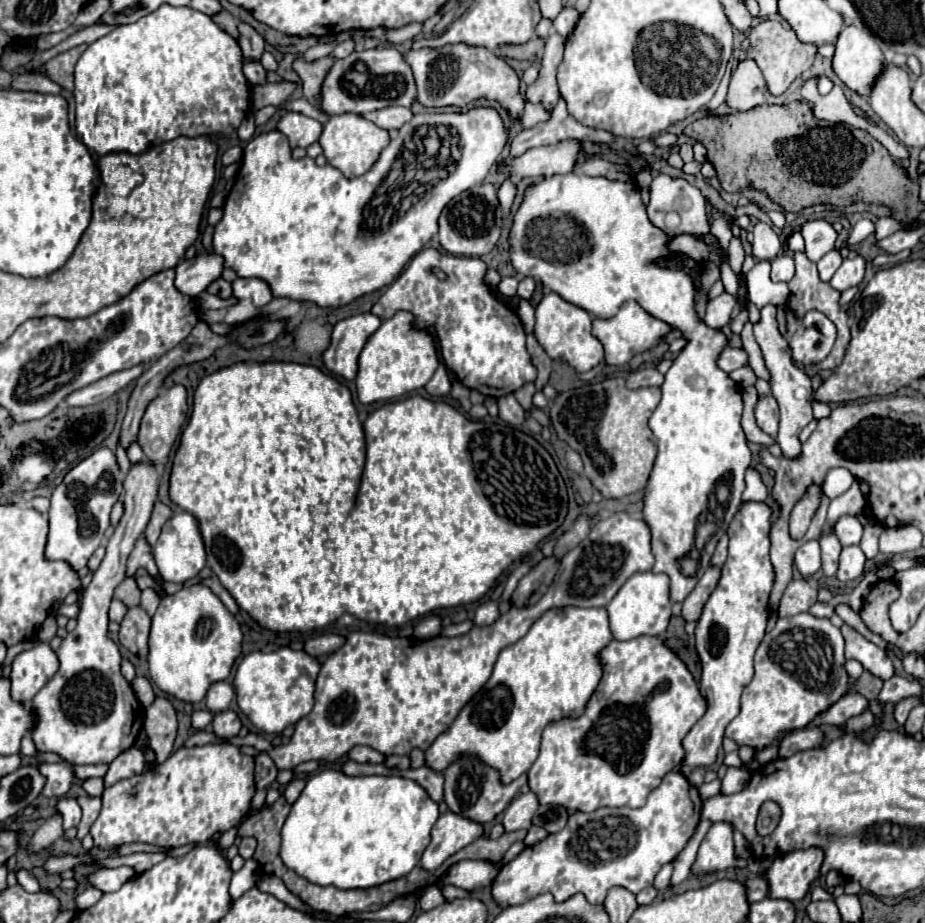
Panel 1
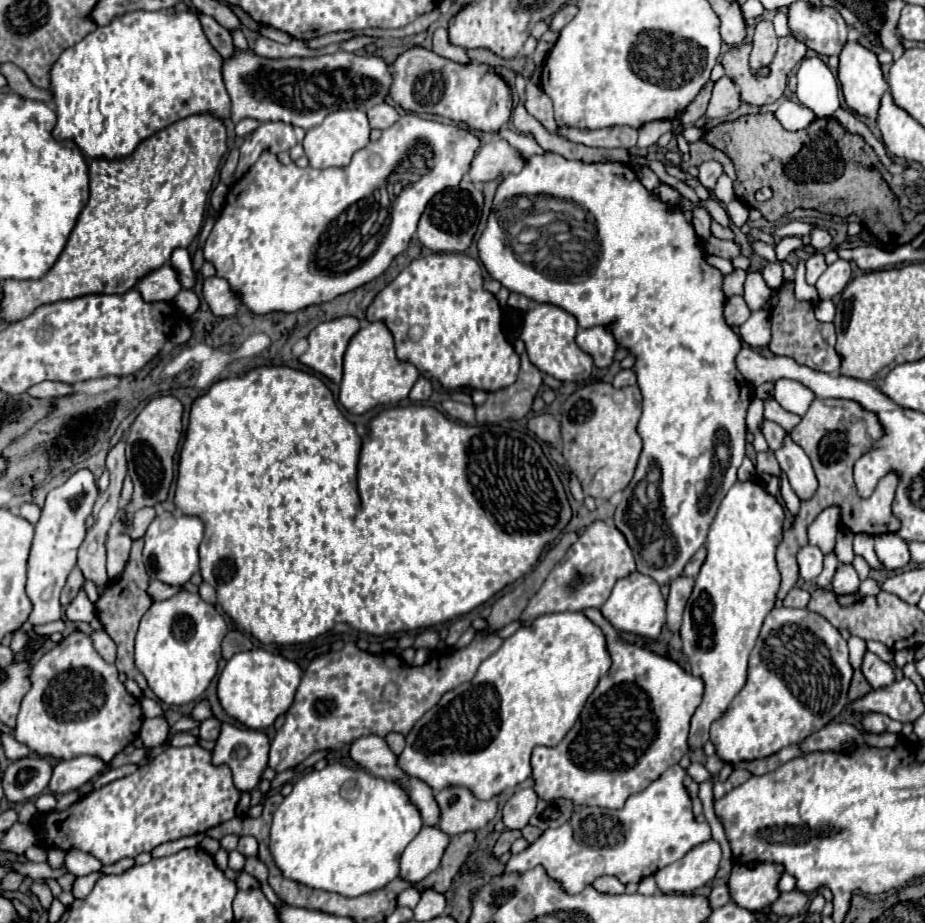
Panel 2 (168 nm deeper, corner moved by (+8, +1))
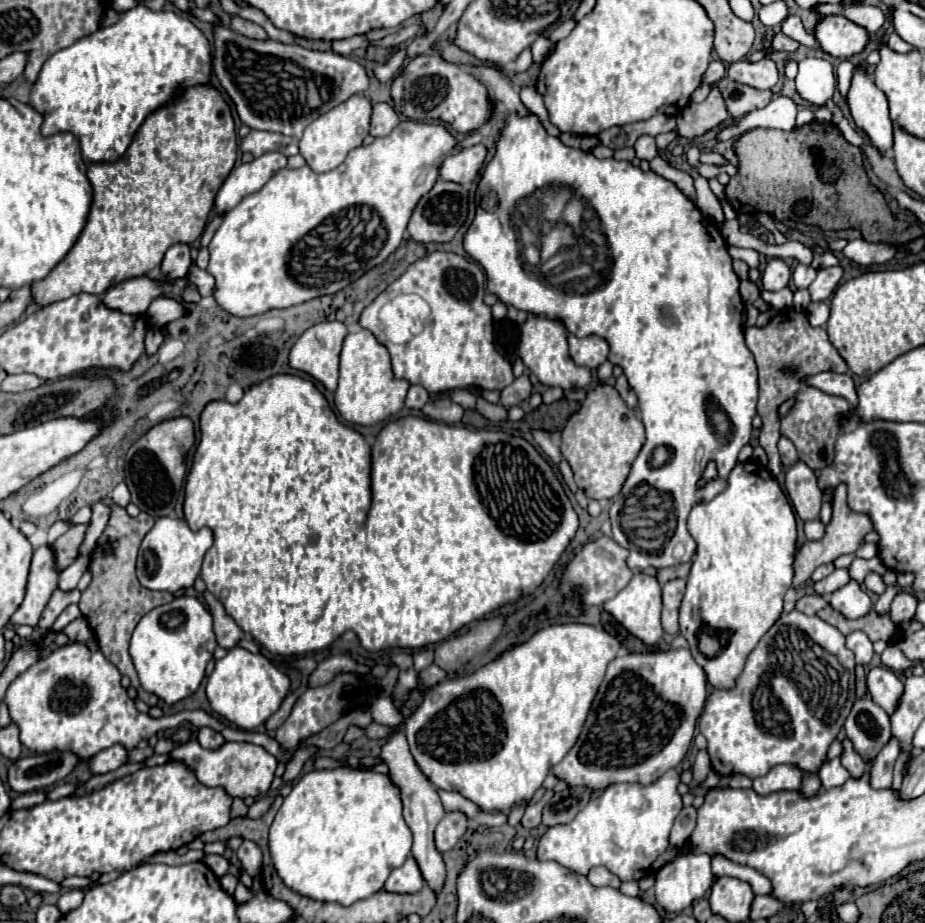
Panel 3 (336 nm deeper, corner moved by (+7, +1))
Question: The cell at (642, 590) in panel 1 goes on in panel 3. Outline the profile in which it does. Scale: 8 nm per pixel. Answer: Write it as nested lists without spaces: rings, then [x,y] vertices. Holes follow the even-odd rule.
[[[638,571],[632,581],[610,601],[604,603],[604,611],[608,611],[628,633],[634,637],[642,639],[646,645],[656,643],[662,635],[664,629],[660,625],[660,613],[662,613],[662,587],[658,587],[656,577],[650,577],[642,571]]]

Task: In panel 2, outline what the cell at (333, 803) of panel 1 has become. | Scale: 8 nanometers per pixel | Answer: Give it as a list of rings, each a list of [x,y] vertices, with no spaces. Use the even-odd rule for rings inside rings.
[[[333,763],[321,771],[301,775],[293,791],[277,807],[271,825],[271,855],[283,877],[291,881],[343,897],[359,897],[385,887],[397,877],[397,861],[421,827],[421,815],[409,805],[409,797],[405,797],[399,785],[381,781],[367,769],[351,769]]]

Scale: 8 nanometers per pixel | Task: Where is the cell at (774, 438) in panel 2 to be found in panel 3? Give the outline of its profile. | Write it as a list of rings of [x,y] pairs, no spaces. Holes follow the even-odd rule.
[[[780,437],[778,441],[778,451],[780,451],[780,459],[782,459],[782,465],[788,469],[796,459],[796,449],[794,449],[794,443],[792,441],[786,441],[786,437]]]

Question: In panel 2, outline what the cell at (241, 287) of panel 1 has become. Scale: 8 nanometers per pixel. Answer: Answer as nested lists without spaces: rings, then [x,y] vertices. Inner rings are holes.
[[[221,277],[203,279],[203,297],[205,297],[211,313],[217,317],[229,317],[239,307],[237,297],[233,297],[233,293],[229,293],[229,283]]]

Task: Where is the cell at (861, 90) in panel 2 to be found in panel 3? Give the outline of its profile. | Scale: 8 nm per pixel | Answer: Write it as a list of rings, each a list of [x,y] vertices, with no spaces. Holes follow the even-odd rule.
[[[858,65],[852,75],[852,83],[846,95],[852,119],[860,127],[872,145],[880,151],[892,147],[892,121],[888,115],[886,95],[874,85],[874,79],[868,75],[864,65]]]

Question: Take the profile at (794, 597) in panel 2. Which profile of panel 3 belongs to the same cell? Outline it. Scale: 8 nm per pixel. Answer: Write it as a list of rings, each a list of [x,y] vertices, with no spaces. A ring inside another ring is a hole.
[[[804,595],[802,599],[796,601],[796,609],[806,615],[816,615],[816,611],[822,607],[826,607],[826,601],[820,595]]]

